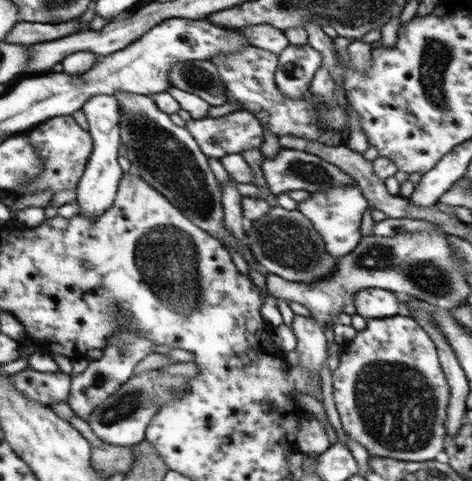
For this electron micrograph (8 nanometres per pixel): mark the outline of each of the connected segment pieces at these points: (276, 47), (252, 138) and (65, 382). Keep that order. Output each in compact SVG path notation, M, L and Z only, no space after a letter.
M255 24L255 25L248 25L243 27L232 28L237 29L245 39L251 44L252 46L263 48L264 50L269 50L274 54L279 54L289 45L288 39L286 39L286 35L284 31L281 31L279 28L272 26L271 24Z
M245 110L234 111L219 118L191 119L185 126L207 157L221 159L226 154L241 154L247 148L260 149L264 142L262 125L251 112Z
M22 370L10 376L10 381L24 398L36 400L42 406L50 406L50 408L54 403L67 403L73 390L70 388L70 375L62 372L44 373L40 370Z

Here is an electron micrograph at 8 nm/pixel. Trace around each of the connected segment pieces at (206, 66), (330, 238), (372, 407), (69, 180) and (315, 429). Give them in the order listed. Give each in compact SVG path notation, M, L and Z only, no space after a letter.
M209 60L176 63L169 70L169 79L176 88L195 94L211 106L227 102L225 86L218 69Z
M353 182L331 188L328 192L312 192L306 200L298 202L297 209L312 221L314 228L324 239L326 250L339 259L350 254L362 240L360 225L365 203L359 185Z
M398 314L369 319L364 330L343 347L340 365L333 373L334 402L345 433L360 442L371 456L424 462L436 459L444 448L446 410L450 388L434 342L412 316Z
M66 115L45 120L44 123L40 123L30 130L27 138L36 149L39 158L41 158L43 169L33 180L33 183L28 183L21 188L21 191L12 193L18 197L25 194L36 194L36 192L47 188L57 193L61 190L71 190L71 188L78 187L93 152L92 134L81 128L71 115Z
M305 413L299 422L298 434L296 434L298 449L307 456L318 455L325 452L329 444L324 425L311 413Z

